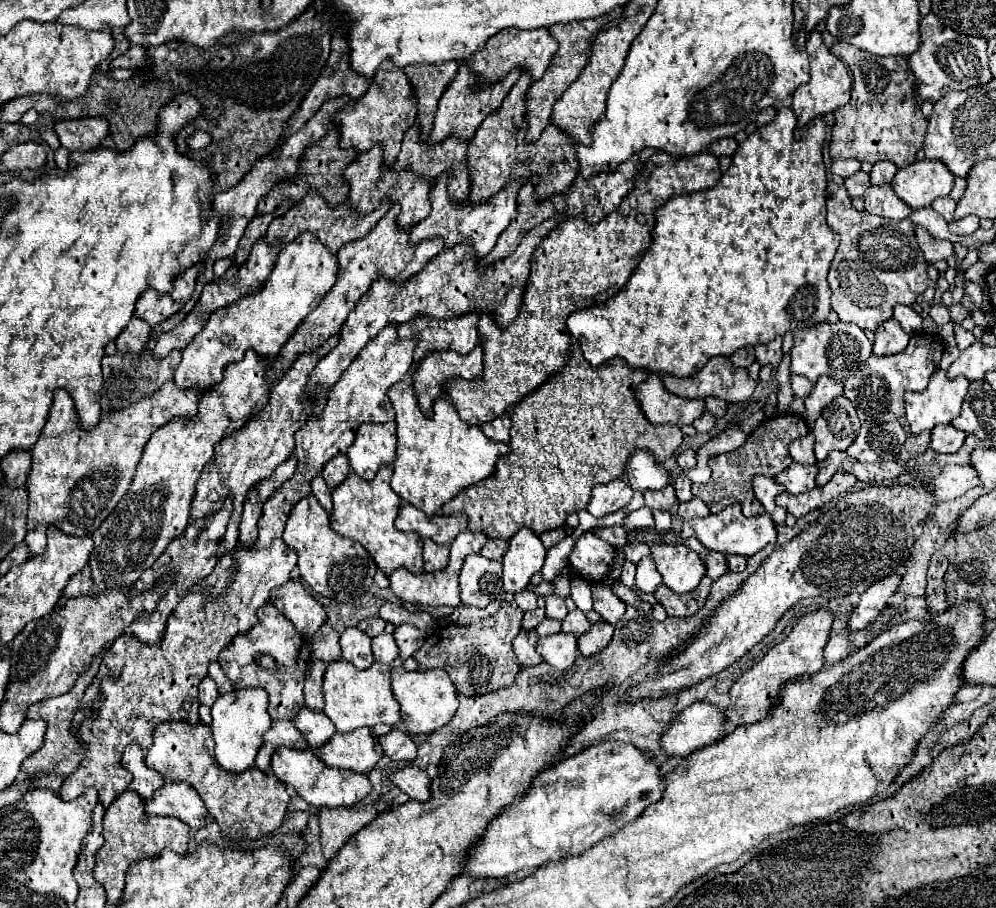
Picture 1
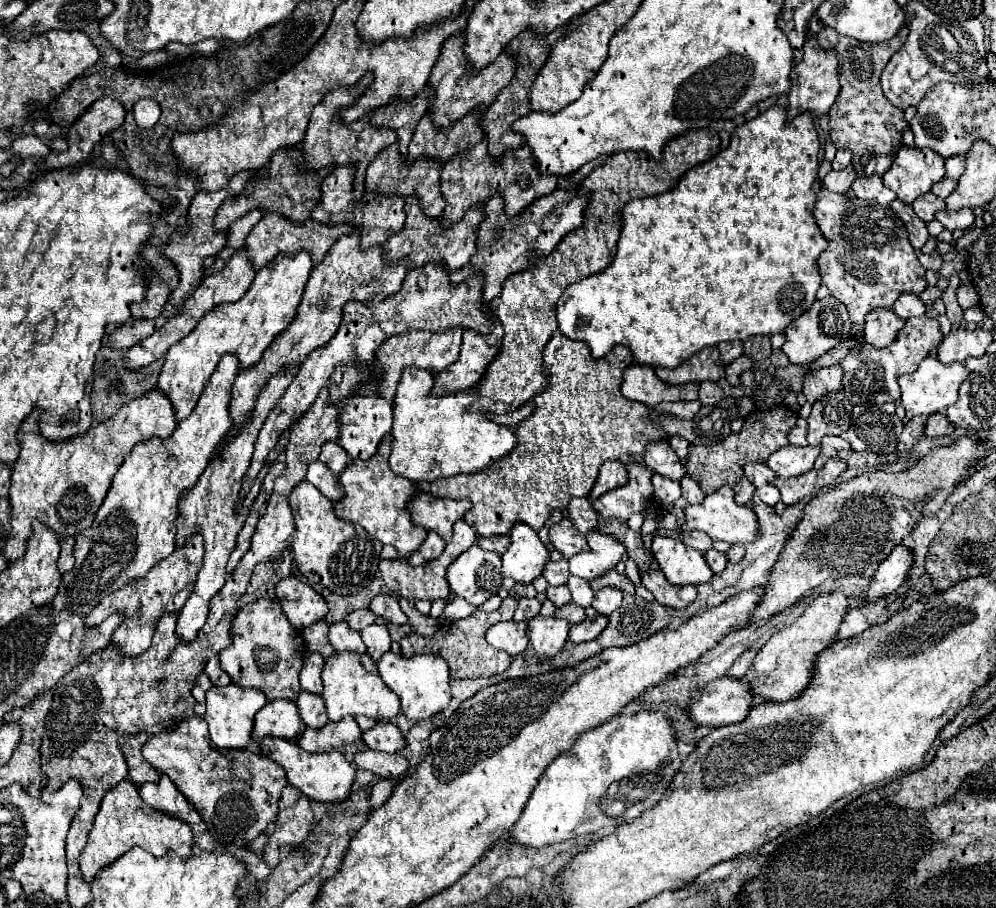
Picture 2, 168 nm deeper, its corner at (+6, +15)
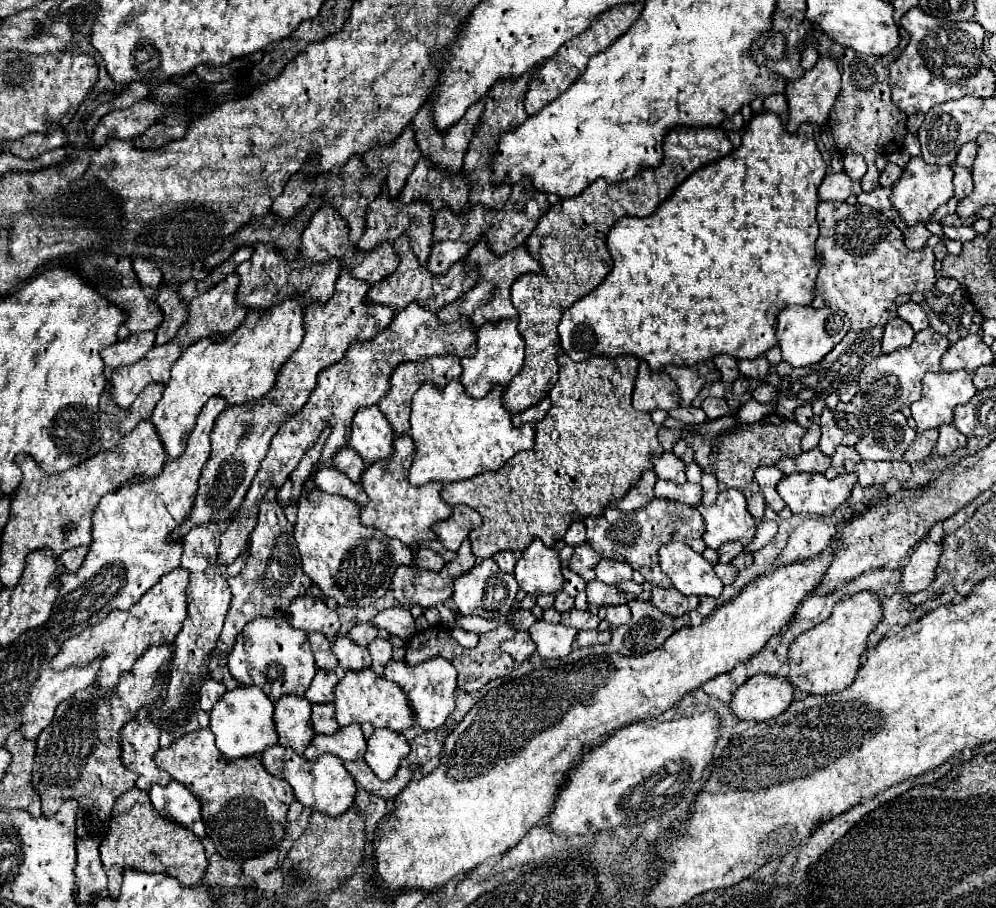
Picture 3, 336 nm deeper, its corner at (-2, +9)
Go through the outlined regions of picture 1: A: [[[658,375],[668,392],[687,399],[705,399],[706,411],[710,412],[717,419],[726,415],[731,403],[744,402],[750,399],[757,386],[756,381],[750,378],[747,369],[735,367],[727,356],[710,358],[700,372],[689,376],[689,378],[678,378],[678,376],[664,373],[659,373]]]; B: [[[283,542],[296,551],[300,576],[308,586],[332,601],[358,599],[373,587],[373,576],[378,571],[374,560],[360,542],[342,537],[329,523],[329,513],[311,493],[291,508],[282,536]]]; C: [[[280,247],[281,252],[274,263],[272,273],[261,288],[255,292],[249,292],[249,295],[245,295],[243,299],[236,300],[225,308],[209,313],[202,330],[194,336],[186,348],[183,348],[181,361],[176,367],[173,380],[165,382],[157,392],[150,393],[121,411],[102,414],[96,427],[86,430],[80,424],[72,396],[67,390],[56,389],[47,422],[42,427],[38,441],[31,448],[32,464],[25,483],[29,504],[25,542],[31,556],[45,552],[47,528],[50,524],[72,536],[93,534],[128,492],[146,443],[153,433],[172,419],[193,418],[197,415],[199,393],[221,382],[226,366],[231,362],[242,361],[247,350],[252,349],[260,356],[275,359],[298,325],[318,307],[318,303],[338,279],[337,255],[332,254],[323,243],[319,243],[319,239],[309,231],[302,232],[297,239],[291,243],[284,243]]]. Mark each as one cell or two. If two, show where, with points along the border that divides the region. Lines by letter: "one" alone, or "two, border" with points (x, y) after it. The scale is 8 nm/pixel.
A: two, border (704, 398), (713, 395), (721, 397), (729, 404)
B: one
C: two, border (173, 380), (179, 387), (196, 386), (200, 391)

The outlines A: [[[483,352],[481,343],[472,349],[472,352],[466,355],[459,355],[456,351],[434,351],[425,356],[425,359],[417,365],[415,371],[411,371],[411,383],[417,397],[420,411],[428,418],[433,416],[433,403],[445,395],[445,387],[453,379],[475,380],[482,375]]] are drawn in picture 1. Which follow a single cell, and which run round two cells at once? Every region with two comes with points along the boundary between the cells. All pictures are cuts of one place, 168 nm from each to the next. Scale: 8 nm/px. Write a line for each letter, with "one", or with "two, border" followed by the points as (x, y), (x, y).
A: one

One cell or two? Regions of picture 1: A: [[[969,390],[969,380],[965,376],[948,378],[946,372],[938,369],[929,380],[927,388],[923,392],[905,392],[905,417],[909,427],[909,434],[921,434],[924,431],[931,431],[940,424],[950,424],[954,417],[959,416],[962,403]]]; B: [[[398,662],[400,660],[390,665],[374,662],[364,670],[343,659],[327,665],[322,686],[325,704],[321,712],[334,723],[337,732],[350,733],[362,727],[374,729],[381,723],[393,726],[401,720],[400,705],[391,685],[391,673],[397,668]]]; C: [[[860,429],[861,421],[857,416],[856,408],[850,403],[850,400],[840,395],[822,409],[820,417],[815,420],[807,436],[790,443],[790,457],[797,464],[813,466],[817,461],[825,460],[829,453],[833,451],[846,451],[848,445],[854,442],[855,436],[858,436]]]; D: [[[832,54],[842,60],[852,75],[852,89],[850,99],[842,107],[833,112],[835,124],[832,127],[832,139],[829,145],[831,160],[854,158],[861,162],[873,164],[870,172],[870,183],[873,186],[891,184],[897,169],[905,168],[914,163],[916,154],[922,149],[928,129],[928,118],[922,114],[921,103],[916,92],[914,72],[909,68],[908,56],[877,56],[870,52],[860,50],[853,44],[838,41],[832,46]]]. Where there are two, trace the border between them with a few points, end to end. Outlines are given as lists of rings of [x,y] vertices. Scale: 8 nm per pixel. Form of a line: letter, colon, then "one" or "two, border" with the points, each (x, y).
A: one
B: one
C: two, border (810, 433), (813, 435), (812, 450), (817, 460)
D: two, border (873, 165), (882, 159), (888, 159), (897, 168)

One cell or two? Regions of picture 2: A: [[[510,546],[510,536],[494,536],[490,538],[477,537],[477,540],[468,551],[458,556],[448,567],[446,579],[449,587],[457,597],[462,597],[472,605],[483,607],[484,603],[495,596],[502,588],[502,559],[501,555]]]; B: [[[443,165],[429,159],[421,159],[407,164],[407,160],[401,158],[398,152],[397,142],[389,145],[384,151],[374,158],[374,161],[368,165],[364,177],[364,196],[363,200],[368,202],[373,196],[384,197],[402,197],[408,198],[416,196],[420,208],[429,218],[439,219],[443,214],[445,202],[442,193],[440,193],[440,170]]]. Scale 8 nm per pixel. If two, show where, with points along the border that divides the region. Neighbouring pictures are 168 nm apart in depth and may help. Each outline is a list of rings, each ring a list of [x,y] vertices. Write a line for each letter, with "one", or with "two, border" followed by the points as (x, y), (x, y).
A: two, border (474, 544), (478, 544), (488, 551), (496, 552), (500, 556)
B: one

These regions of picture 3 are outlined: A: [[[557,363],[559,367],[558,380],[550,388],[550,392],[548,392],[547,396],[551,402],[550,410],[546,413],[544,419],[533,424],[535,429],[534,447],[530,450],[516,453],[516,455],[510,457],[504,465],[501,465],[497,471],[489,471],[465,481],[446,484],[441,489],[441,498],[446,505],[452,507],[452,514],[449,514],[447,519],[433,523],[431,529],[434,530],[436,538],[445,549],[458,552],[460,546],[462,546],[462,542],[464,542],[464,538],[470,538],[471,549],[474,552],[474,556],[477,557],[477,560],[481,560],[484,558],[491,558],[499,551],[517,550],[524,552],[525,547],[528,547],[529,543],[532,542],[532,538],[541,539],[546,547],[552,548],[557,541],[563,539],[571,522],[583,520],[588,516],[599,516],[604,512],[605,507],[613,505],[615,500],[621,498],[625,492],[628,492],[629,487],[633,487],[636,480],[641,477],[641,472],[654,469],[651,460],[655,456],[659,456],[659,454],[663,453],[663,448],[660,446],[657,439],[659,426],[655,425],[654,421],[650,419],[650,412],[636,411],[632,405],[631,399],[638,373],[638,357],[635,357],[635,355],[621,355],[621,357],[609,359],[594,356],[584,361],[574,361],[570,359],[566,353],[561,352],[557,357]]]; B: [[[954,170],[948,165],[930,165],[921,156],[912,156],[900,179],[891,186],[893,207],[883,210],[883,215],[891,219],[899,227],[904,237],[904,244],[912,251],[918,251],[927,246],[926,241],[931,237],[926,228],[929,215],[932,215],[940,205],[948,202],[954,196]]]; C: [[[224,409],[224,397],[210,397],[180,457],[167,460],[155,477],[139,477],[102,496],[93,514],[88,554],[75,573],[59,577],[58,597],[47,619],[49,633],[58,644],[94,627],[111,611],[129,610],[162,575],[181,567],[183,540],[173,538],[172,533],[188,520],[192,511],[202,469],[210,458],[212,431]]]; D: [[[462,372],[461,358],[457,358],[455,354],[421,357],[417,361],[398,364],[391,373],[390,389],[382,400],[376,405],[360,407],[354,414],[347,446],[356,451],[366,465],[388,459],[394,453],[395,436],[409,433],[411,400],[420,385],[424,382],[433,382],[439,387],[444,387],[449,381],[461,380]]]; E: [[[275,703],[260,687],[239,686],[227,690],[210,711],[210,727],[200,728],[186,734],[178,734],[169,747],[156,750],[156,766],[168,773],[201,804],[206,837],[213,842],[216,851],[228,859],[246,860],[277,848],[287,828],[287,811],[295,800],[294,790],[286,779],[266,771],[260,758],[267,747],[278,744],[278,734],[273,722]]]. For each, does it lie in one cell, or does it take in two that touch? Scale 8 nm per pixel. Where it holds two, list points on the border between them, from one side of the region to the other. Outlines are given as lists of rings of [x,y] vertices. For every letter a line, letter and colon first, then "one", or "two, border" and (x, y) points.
A: two, border (452, 507), (458, 503), (467, 504), (479, 514), (481, 522), (469, 531), (469, 537)
B: two, border (893, 206), (909, 224), (913, 225), (920, 221), (926, 223)
C: one
D: two, border (377, 403), (377, 406), (383, 412), (396, 434)
E: two, border (209, 727), (214, 735), (215, 746), (227, 758), (249, 755), (257, 755), (259, 757)

